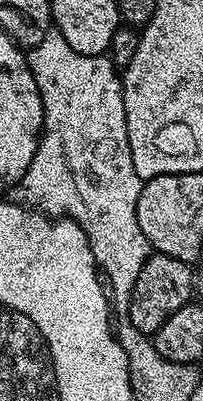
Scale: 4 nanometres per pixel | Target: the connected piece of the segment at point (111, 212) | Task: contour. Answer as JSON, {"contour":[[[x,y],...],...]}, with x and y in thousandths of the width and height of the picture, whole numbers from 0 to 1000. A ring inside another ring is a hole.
{"contour":[[[251,72],[192,112],[138,120],[143,170],[192,212],[192,232],[222,274],[212,334],[182,362],[182,379],[84,464],[103,486],[123,486],[128,516],[158,516],[212,536],[315,541],[369,549],[429,581],[429,601],[448,611],[448,631],[468,641],[483,668],[532,678],[562,721],[552,763],[596,783],[631,788],[645,721],[665,721],[665,701],[685,693],[685,671],[704,671],[714,648],[744,633],[724,591],[704,591],[704,571],[685,571],[675,514],[704,451],[685,431],[665,431],[665,401],[645,401],[645,362],[626,342],[626,282],[606,272],[606,232],[596,229],[596,187],[557,152],[512,135],[414,137],[369,132],[350,112],[286,82]]]}

